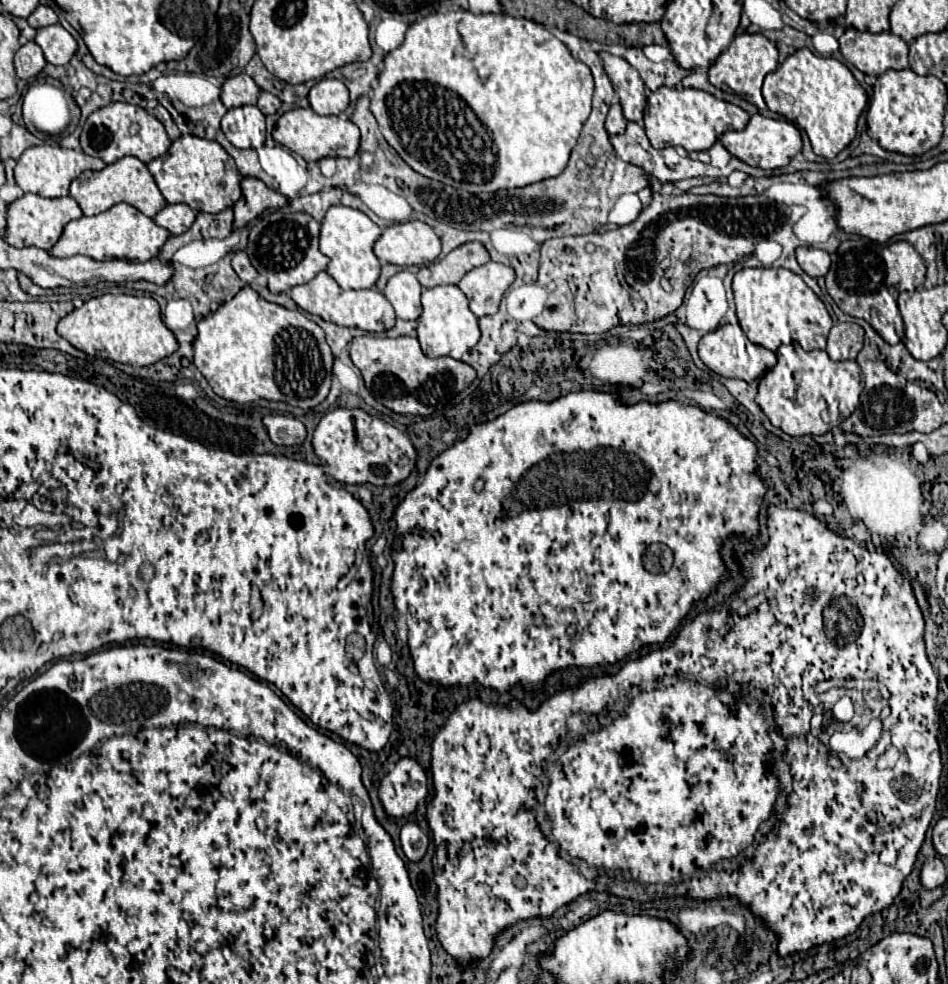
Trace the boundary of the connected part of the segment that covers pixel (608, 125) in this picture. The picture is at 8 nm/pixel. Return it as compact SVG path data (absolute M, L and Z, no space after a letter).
M613 104L605 120L605 130L609 132L609 136L615 136L615 134L621 134L621 130L625 130L625 124L627 124L627 118L623 116L621 106Z

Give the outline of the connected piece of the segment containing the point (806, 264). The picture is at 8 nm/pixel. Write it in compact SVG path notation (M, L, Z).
M799 246L797 248L797 262L799 266L813 278L825 276L831 266L831 258L825 250L811 248L811 246Z

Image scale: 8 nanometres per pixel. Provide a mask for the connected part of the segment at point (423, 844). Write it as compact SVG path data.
M409 822L401 828L401 848L409 860L413 860L413 862L421 860L423 854L427 852L429 843L429 835L423 832L417 824Z

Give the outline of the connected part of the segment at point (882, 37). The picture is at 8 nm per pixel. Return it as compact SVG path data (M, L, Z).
M847 28L839 38L839 44L843 58L867 76L879 76L885 70L909 68L909 46L893 32L871 34L857 28Z

